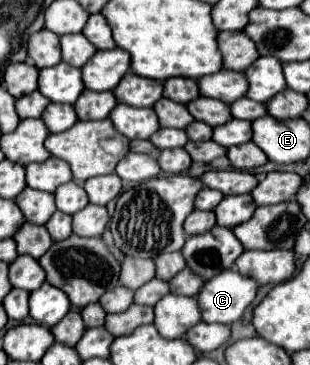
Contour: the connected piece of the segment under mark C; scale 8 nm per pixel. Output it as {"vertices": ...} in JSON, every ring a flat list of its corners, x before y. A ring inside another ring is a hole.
{"vertices":[[225,270,207,280,197,294,203,322,233,324,253,302,257,294,255,280,241,276,237,270]]}

